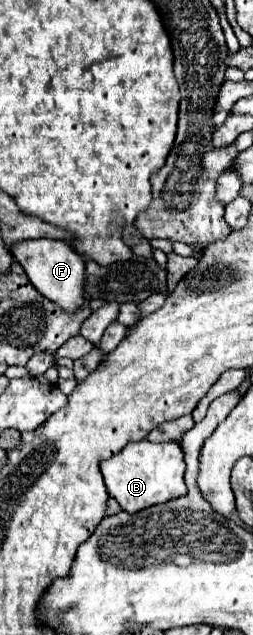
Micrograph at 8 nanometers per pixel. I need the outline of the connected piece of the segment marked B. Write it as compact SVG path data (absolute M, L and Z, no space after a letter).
M147 439L129 443L119 455L101 461L101 473L109 495L127 513L137 513L141 509L167 503L175 497L185 495L185 461L183 451L177 443L151 443Z

